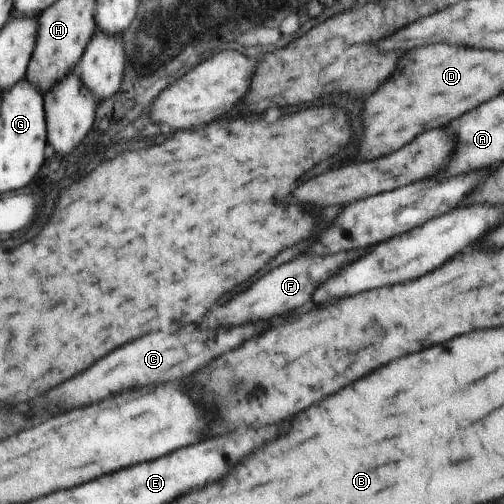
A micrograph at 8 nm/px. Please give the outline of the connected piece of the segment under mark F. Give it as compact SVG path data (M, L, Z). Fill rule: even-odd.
M349 250L349 252L329 254L329 256L307 256L307 254L297 256L295 260L269 270L265 276L255 280L245 292L239 292L227 304L213 308L213 312L209 312L209 316L205 316L205 320L201 320L201 326L215 328L221 324L243 324L243 322L253 322L253 320L269 320L273 316L281 316L289 310L301 308L305 304L309 306L313 290L319 284L323 284L327 278L337 274L343 266L357 260L357 256L361 256L363 252L365 250ZM325 274L327 274L327 278L325 278Z

